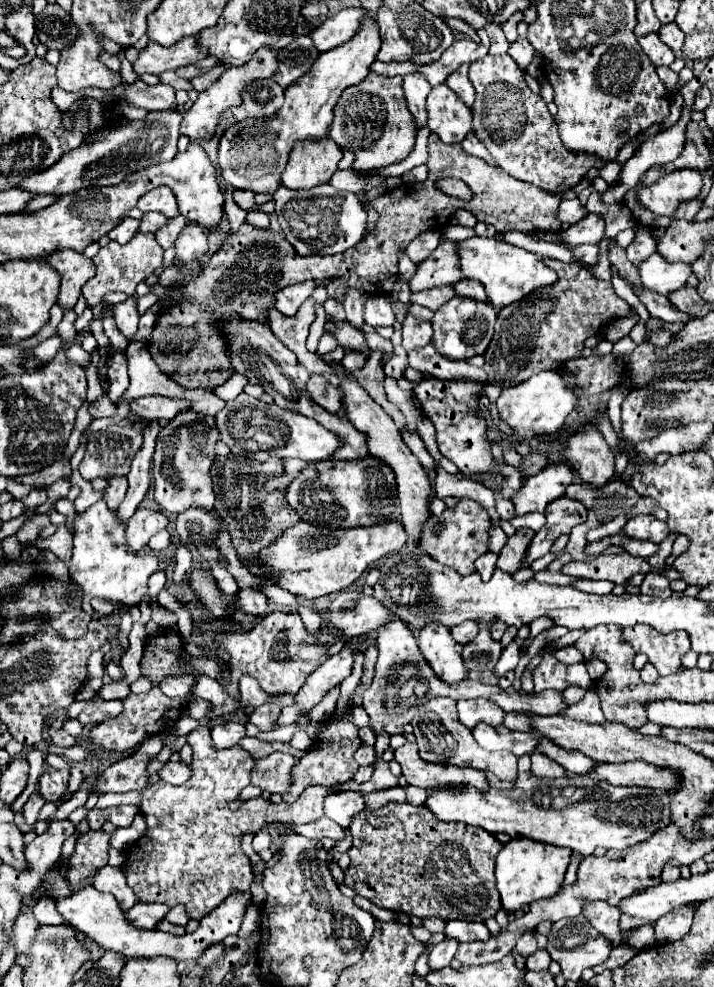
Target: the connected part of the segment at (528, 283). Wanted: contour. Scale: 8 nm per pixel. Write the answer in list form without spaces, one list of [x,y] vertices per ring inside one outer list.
[[[484,237],[460,241],[460,263],[468,279],[476,279],[486,287],[486,293],[490,295],[490,303],[494,307],[506,307],[550,283],[556,283],[558,277],[554,269],[544,267],[538,255],[528,253],[506,241],[484,239]]]

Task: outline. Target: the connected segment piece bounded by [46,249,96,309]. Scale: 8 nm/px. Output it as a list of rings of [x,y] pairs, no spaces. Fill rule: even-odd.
[[[62,249],[62,251],[54,251],[48,259],[46,259],[62,277],[62,285],[60,285],[60,295],[58,295],[58,305],[64,309],[72,309],[80,297],[82,285],[96,273],[94,263],[84,257],[82,253],[70,251],[70,249]]]

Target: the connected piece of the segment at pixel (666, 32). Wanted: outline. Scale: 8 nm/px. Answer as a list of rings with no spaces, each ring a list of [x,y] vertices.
[[[668,23],[668,25],[662,25],[660,31],[658,31],[660,39],[674,51],[674,53],[680,53],[682,45],[684,45],[684,33],[676,27],[676,23]]]

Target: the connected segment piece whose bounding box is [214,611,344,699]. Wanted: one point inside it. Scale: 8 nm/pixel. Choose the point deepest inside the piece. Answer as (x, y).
(279, 652)

